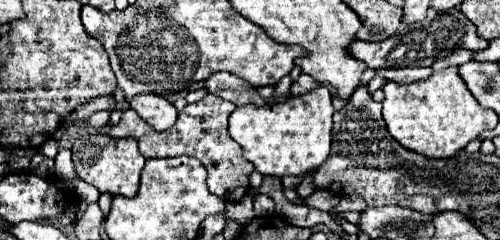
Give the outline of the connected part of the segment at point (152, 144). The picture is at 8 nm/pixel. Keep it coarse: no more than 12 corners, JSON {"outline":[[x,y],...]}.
{"outline":[[207,93],[155,131],[127,109],[111,137],[149,157],[191,155],[225,203],[249,191],[253,165],[227,133],[235,103]]}

